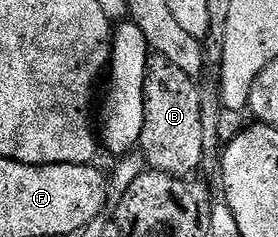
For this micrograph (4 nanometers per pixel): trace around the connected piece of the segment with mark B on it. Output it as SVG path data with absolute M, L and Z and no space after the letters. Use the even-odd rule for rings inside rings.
M151 55L144 78L144 130L140 156L153 171L190 178L202 167L203 127L200 118L199 85L168 58ZM150 163L150 164L149 164Z

